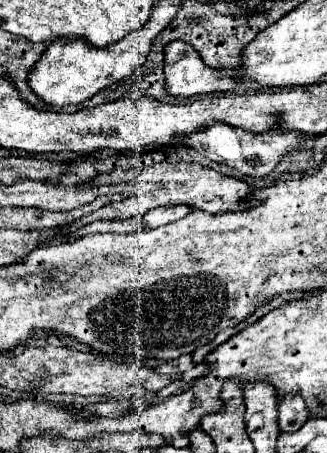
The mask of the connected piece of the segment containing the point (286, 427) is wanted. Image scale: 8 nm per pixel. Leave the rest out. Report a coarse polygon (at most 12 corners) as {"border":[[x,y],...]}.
{"border":[[301,395],[277,397],[279,429],[293,433],[309,419]]}

